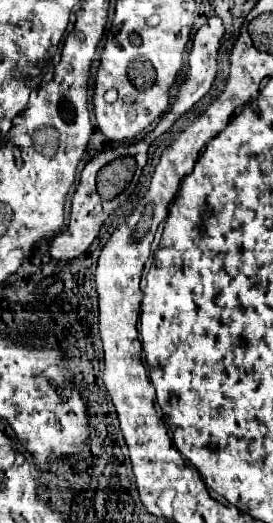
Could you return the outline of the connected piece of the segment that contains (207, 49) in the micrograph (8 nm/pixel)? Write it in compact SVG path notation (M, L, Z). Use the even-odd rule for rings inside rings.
M210 17L206 25L202 25L196 31L188 55L188 67L184 71L178 95L170 105L168 113L182 115L208 93L216 77L216 57L222 35L224 35L224 25L220 17Z

